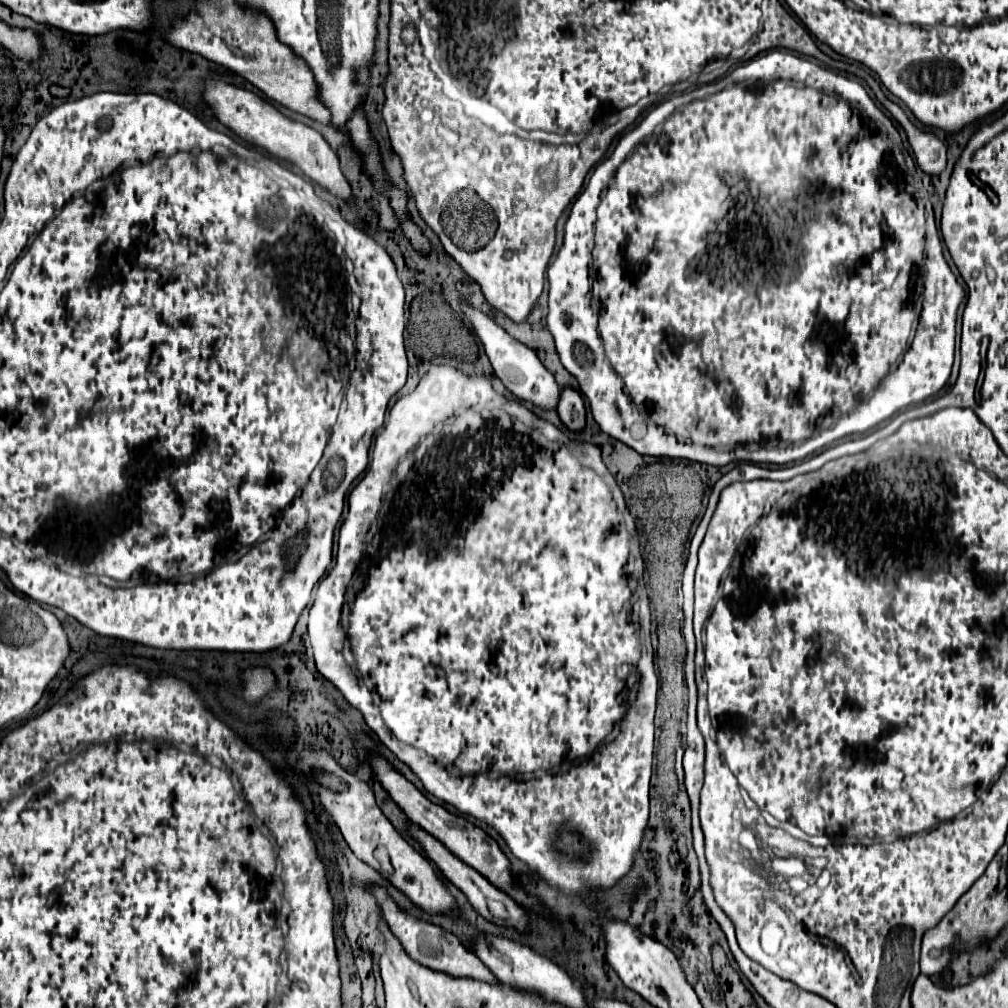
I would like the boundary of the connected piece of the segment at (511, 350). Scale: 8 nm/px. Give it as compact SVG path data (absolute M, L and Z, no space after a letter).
M465 305L465 313L471 319L471 323L473 323L473 327L475 327L475 331L477 331L483 347L485 347L485 353L487 353L493 369L495 369L495 375L503 381L503 385L517 399L533 403L539 409L555 411L557 403L559 403L561 389L559 389L555 377L543 367L543 363L539 361L539 357L535 355L535 351L529 349L529 347L525 347L523 343L519 343L517 339L513 339L509 333L505 333L505 329L501 329L499 325L495 325L495 321L491 317L487 317L483 311L477 311L471 305Z

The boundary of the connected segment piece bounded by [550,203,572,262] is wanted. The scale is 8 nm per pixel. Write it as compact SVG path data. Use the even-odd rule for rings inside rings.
M572 203L570 206L564 211L563 215L559 218L559 221L556 225L556 240L555 240L555 247L553 251L553 256L551 256L550 262L553 262L553 257L556 256L557 252L559 251L562 243L563 243L563 236L564 236L564 225L569 216L571 210Z

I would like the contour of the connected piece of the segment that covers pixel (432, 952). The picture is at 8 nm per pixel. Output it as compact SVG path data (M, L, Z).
M375 887L373 891L375 891L375 897L377 897L377 901L379 901L381 909L383 909L383 917L385 917L385 921L389 923L391 933L399 939L401 947L405 949L405 953L407 953L413 961L417 961L417 963L421 963L423 967L429 967L429 969L433 969L433 971L451 975L451 977L467 977L467 979L477 979L477 981L491 983L491 985L495 985L495 983L499 981L499 979L489 971L489 967L483 965L483 961L481 961L475 953L471 953L469 949L465 949L465 947L461 945L461 941L459 941L455 935L443 931L443 929L437 927L437 925L419 921L419 919L415 919L413 915L403 913L403 911L387 897L385 889Z

